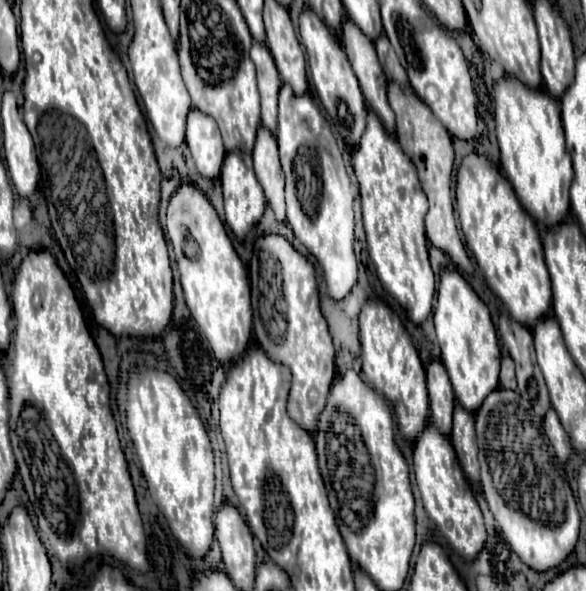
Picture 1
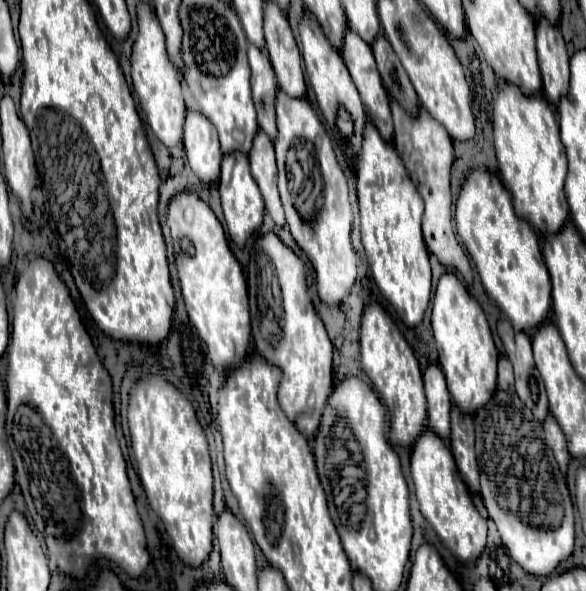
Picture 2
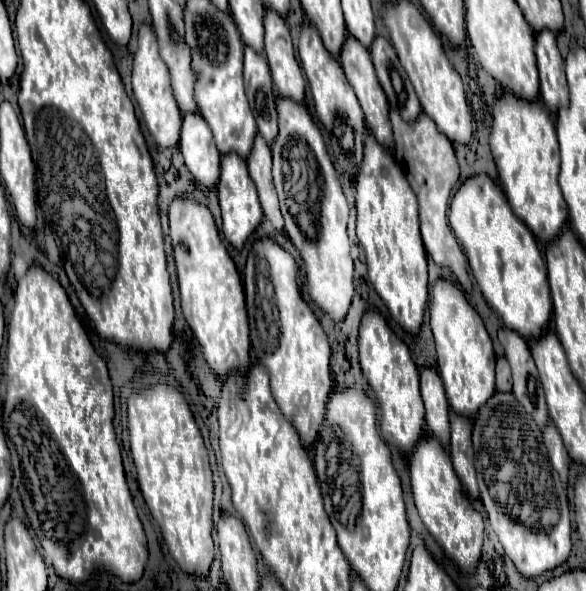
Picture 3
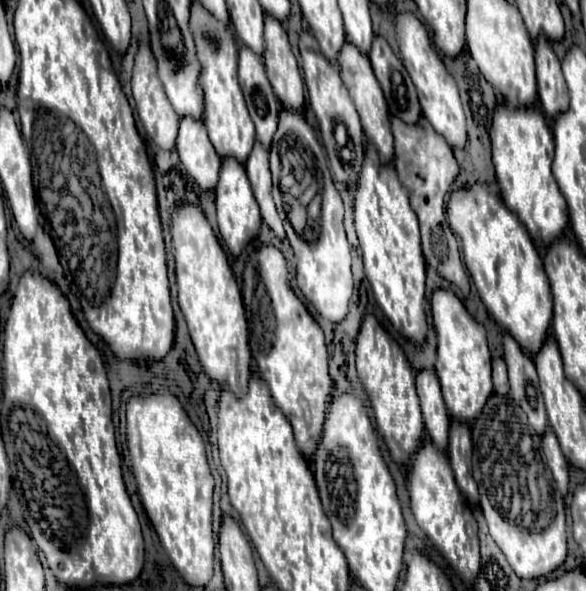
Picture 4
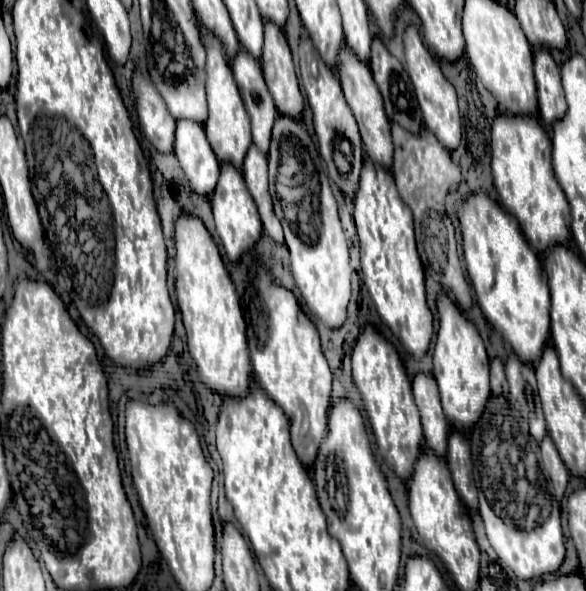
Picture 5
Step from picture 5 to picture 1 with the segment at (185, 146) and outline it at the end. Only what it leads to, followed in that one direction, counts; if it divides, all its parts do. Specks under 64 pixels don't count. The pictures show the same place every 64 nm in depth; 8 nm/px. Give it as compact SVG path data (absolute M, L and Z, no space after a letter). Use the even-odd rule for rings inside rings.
M192 110L188 114L186 144L190 146L198 172L210 180L218 178L226 150L216 120L198 110Z

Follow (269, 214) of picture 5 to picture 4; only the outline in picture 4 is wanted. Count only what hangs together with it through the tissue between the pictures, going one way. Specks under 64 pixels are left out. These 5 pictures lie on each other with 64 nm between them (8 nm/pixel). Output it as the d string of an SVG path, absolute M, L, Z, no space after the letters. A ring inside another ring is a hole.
M260 142L254 144L254 150L252 150L250 158L246 160L244 168L248 172L248 180L252 184L254 196L260 204L260 212L262 212L264 222L272 228L272 232L280 240L284 240L286 232L282 228L282 220L278 216L274 198L272 198L272 176L270 176L270 168L268 168L268 150Z

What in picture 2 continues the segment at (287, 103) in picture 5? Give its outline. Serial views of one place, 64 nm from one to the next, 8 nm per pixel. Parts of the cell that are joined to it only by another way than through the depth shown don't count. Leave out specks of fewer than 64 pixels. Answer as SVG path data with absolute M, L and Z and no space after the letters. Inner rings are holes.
M264 2L264 34L266 50L274 66L278 86L288 96L302 98L306 94L302 54L298 50L286 14L274 2Z

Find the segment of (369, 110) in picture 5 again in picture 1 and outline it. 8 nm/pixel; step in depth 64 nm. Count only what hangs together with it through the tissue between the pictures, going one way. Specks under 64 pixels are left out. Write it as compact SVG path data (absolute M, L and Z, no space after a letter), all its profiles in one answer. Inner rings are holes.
M348 16L342 22L342 46L358 76L368 106L380 116L386 130L394 134L394 112L388 104L388 80L378 62L374 42Z

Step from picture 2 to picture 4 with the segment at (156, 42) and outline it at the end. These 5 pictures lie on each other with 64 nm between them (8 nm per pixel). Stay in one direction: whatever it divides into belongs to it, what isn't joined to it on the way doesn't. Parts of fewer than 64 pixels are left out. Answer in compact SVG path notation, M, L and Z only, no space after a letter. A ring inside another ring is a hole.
M140 40L140 48L134 60L134 72L132 72L132 95L136 100L136 108L138 108L138 116L146 128L146 134L150 136L150 140L160 146L162 150L172 150L176 146L176 136L178 136L178 124L180 124L180 116L174 112L164 86L158 78L158 62L152 54L150 42L148 40Z

